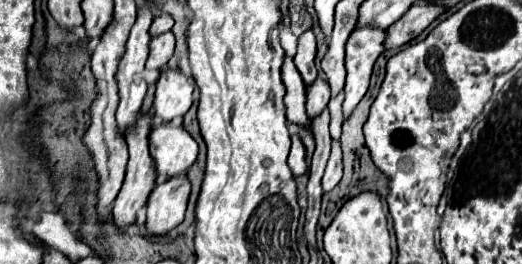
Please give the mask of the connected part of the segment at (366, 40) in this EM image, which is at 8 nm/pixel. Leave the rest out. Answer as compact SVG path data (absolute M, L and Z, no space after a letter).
M376 26L358 28L346 44L346 100L344 100L344 118L348 118L354 106L362 100L368 90L370 74L376 58L384 52L386 30Z

